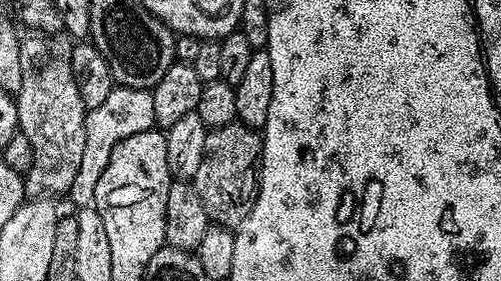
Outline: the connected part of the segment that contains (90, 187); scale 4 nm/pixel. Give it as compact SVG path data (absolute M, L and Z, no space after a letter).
M112 87L109 98L105 98L101 106L88 111L85 118L85 150L81 153L81 166L77 169L77 178L73 178L69 193L69 199L75 203L76 209L94 205L97 178L101 178L101 170L105 170L111 151L125 138L138 132L150 132L155 127L153 98L146 88Z

